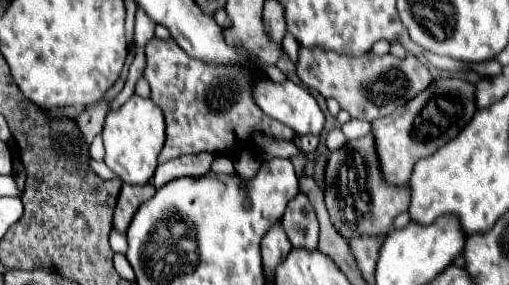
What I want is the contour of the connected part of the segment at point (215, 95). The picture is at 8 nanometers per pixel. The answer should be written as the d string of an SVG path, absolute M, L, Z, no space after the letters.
M151 38L145 46L147 68L145 80L151 86L151 100L163 110L165 116L165 146L159 162L179 158L183 154L223 152L231 154L237 146L249 144L255 132L279 140L293 140L293 130L281 122L265 116L251 98L251 82L243 68L207 66L199 60L187 58L175 40Z

